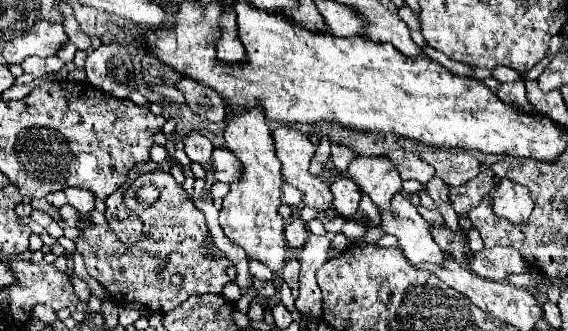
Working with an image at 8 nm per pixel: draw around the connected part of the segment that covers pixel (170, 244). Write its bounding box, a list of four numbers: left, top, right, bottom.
[76,170,232,312]

